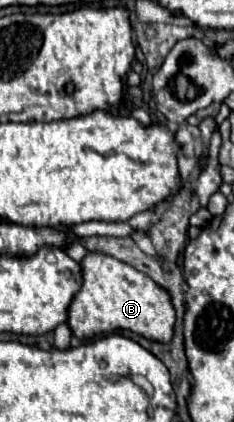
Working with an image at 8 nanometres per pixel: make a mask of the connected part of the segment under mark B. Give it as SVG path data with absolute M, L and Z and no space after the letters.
M87 254L81 262L81 268L83 286L69 308L67 320L69 328L77 338L89 340L115 330L131 330L155 342L171 342L175 326L175 308L167 290L155 286L155 282L147 274L107 254Z

